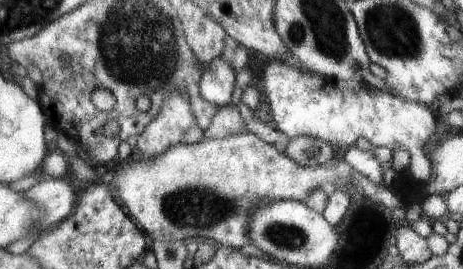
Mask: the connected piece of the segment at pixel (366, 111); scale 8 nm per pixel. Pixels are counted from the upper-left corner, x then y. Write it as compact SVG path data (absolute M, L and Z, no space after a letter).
M271 61L263 68L261 92L272 110L273 124L290 139L312 137L328 143L337 152L338 148L349 151L359 138L365 138L374 148L387 147L392 152L401 148L406 151L411 160L409 172L416 183L425 186L432 178L431 164L422 149L425 142L434 136L436 124L433 114L422 102L404 101L364 82L327 80L319 75L302 73L281 61Z

